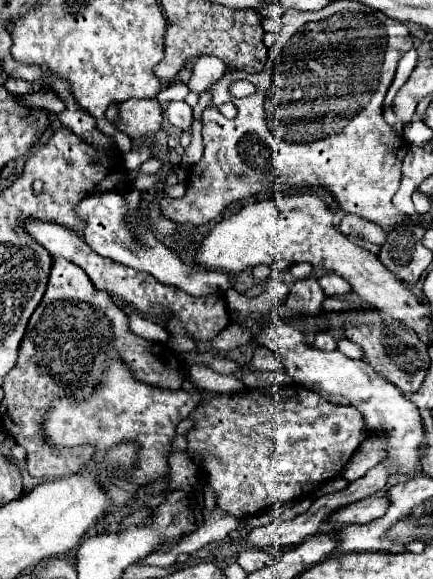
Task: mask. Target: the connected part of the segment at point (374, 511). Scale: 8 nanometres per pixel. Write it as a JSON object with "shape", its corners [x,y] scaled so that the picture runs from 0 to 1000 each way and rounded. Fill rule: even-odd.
{"shape":[[[873,855],[873,858],[850,858],[841,865],[799,872],[794,879],[781,879],[762,893],[762,903],[767,910],[776,910],[776,907],[804,907],[804,903],[850,903],[868,893],[882,893],[901,876],[896,858],[901,855]]]}

